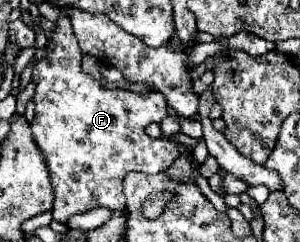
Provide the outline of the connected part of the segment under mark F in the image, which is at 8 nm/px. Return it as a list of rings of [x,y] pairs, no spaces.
[[[62,17],[56,25],[58,31],[50,37],[52,53],[46,59],[34,61],[32,65],[32,81],[36,83],[36,93],[34,93],[36,115],[30,127],[46,159],[50,179],[54,185],[52,215],[58,223],[66,225],[74,213],[84,213],[94,207],[122,209],[122,199],[124,199],[122,179],[128,171],[142,171],[142,173],[166,171],[180,153],[172,143],[164,139],[152,139],[144,133],[144,127],[148,123],[160,123],[168,115],[168,105],[164,95],[160,91],[140,95],[126,89],[102,87],[92,75],[82,71],[82,59],[80,59],[82,53],[78,41],[74,39],[70,23]]]

